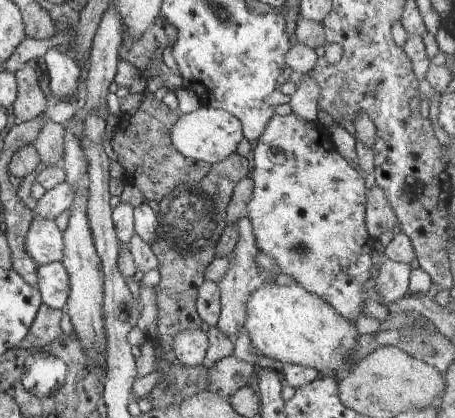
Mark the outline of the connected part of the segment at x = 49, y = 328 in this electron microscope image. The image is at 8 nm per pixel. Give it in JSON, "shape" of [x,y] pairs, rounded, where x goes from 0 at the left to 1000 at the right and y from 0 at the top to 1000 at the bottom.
{"shape":[[[92,725],[44,830],[79,840],[95,837],[103,825],[114,823],[136,799],[132,770],[141,746],[143,742],[110,737]]]}

